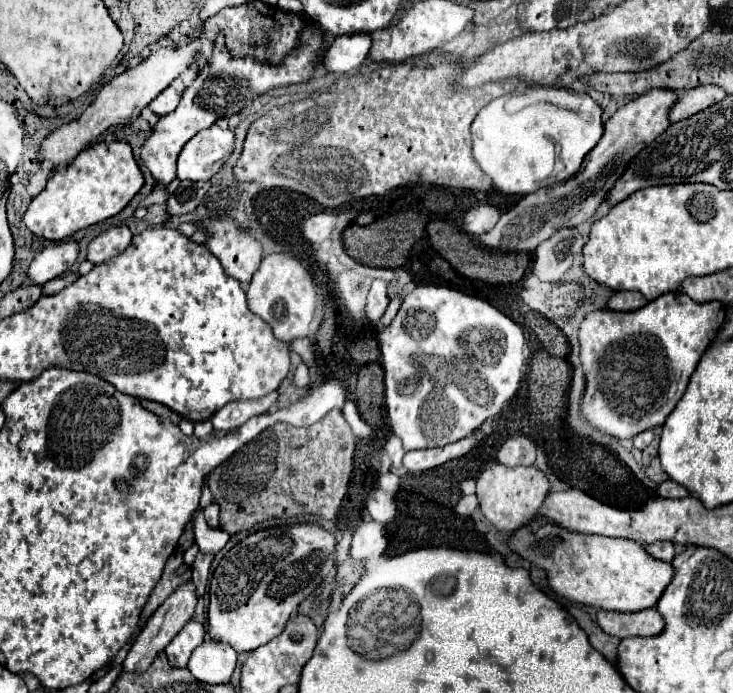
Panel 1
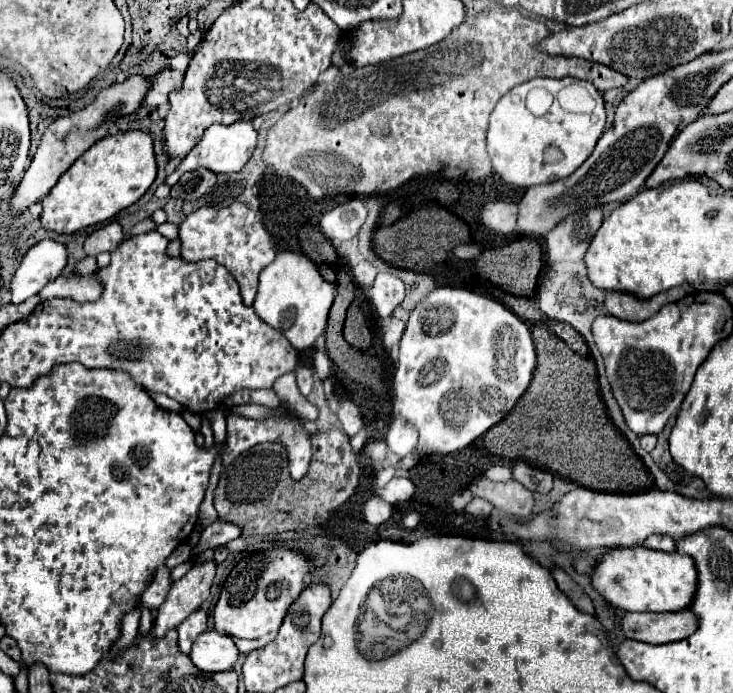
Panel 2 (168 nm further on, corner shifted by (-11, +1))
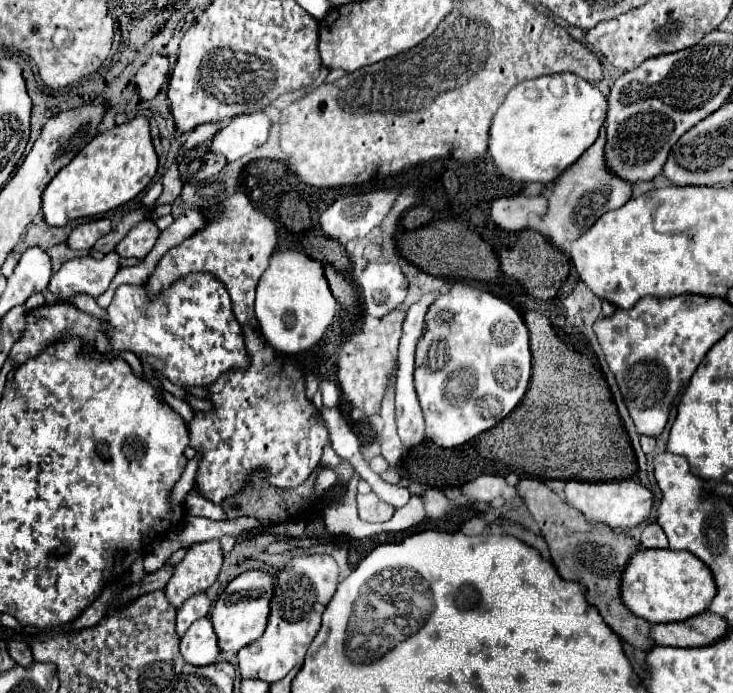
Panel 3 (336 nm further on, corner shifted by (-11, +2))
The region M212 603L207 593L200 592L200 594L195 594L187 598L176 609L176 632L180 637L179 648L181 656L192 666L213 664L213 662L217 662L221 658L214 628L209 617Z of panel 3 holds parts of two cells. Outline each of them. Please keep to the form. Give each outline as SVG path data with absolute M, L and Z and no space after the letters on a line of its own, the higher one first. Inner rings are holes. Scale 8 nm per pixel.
M205 592L195 594L176 609L176 632L179 637L195 622L201 618L209 616L210 609L212 609L212 600Z
M210 617L195 620L180 637L181 656L192 666L219 661L221 653Z

